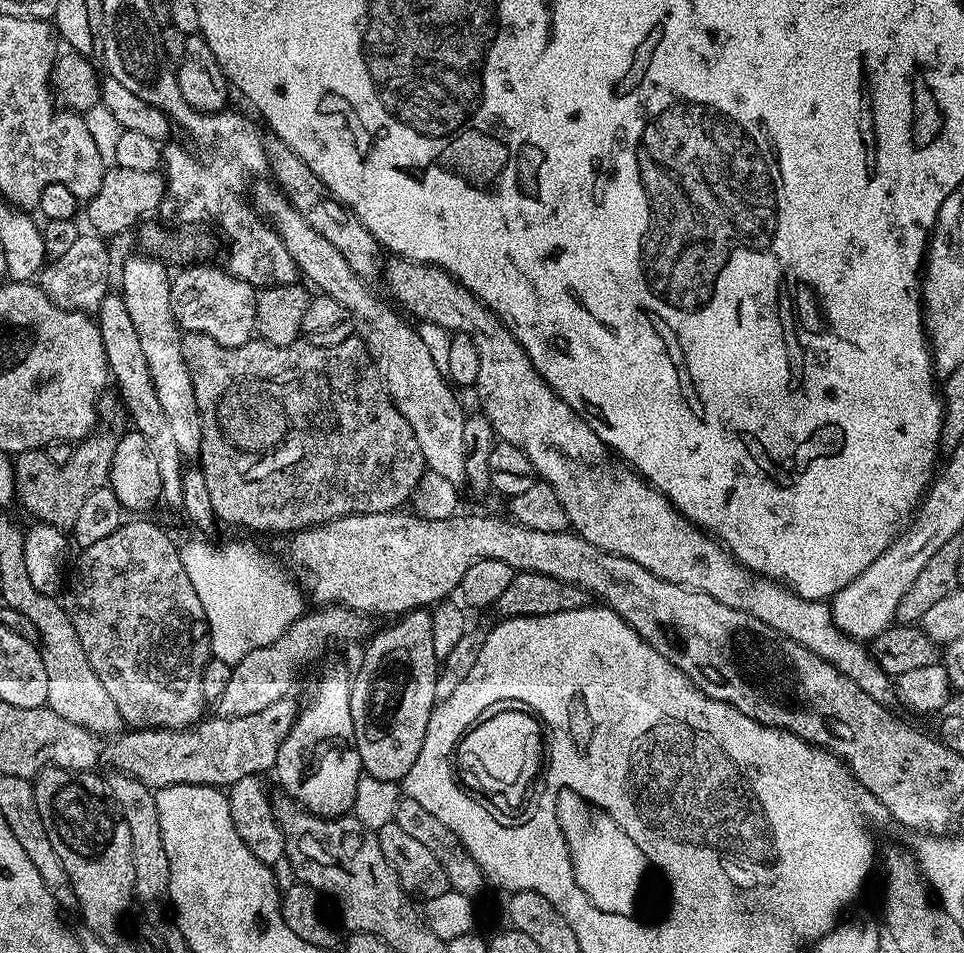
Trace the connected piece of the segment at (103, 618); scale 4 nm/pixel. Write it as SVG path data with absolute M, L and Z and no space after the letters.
M148 518L129 519L114 534L83 549L77 560L75 557L62 603L70 622L74 622L74 630L78 630L78 642L90 658L90 666L94 666L94 674L102 678L102 686L114 698L125 725L136 730L191 728L206 716L202 672L213 659L208 619L186 575L186 566L182 566L177 541L168 537L166 529L144 519Z

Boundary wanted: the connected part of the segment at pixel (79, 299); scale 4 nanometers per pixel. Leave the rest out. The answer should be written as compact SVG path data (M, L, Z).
M81 234L76 241L70 245L70 250L62 254L62 258L48 260L40 270L38 277L38 287L58 306L62 306L71 312L87 312L94 314L102 306L102 300L108 296L110 285L108 285L108 275L112 272L112 256L108 253L105 237L99 234Z

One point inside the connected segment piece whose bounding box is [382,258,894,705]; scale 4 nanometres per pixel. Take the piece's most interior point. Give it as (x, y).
(607, 502)

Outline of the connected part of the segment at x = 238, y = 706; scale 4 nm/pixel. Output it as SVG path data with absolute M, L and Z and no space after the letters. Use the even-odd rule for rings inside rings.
M316 606L305 611L270 646L252 650L242 662L232 665L230 683L222 698L214 702L215 715L223 719L246 718L246 714L258 714L270 706L287 701L307 664L320 660L335 644L352 644L360 640L368 624L363 615L339 606Z

